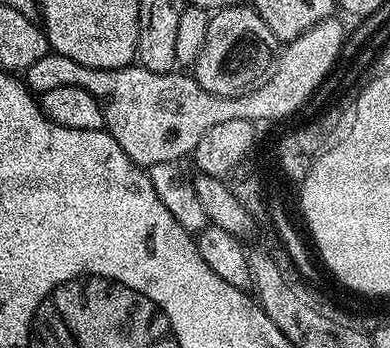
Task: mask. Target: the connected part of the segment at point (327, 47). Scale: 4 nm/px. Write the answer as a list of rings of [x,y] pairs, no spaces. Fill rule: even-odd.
[[[337,16],[324,19],[304,35],[300,35],[295,41],[285,42],[286,49],[277,54],[274,72],[260,87],[248,91],[244,95],[229,97],[228,95],[216,95],[204,91],[200,83],[194,80],[193,76],[182,74],[182,71],[172,73],[157,73],[148,71],[144,66],[137,63],[125,65],[119,69],[97,69],[96,67],[84,67],[76,63],[76,59],[68,59],[68,55],[60,55],[53,51],[48,51],[32,67],[24,70],[24,80],[26,88],[35,95],[41,95],[48,91],[53,91],[55,87],[84,87],[88,95],[92,95],[102,108],[102,120],[106,132],[120,143],[120,147],[132,159],[135,165],[149,167],[156,163],[168,163],[169,161],[178,163],[183,159],[189,158],[193,154],[196,143],[216,127],[216,123],[232,123],[232,119],[240,119],[251,123],[258,121],[282,121],[285,117],[290,117],[306,100],[313,98],[323,88],[323,82],[331,76],[330,72],[334,69],[334,64],[343,56],[343,46],[348,38],[348,29],[338,22]]]

